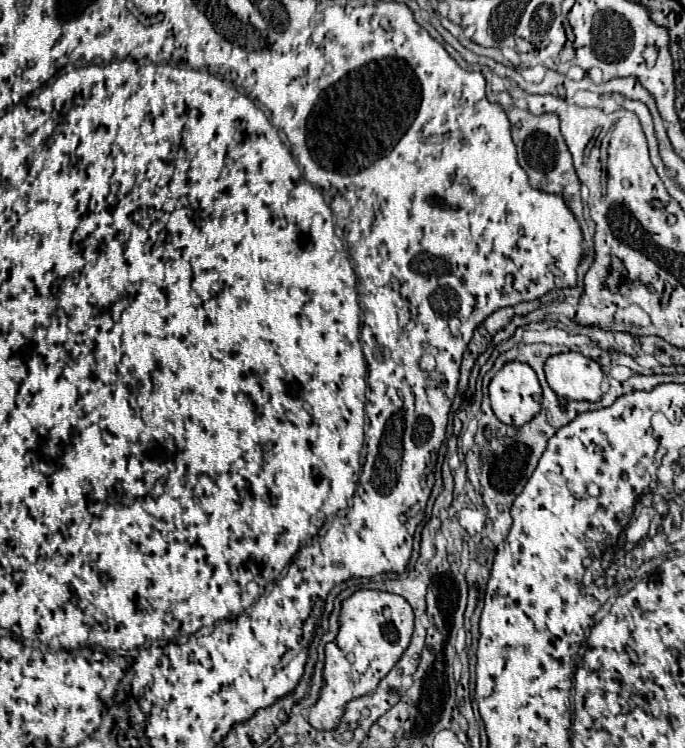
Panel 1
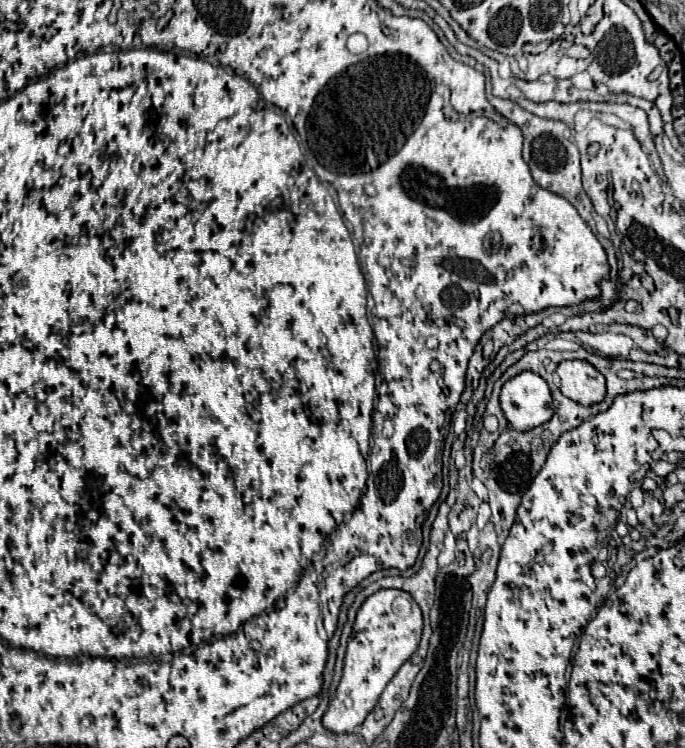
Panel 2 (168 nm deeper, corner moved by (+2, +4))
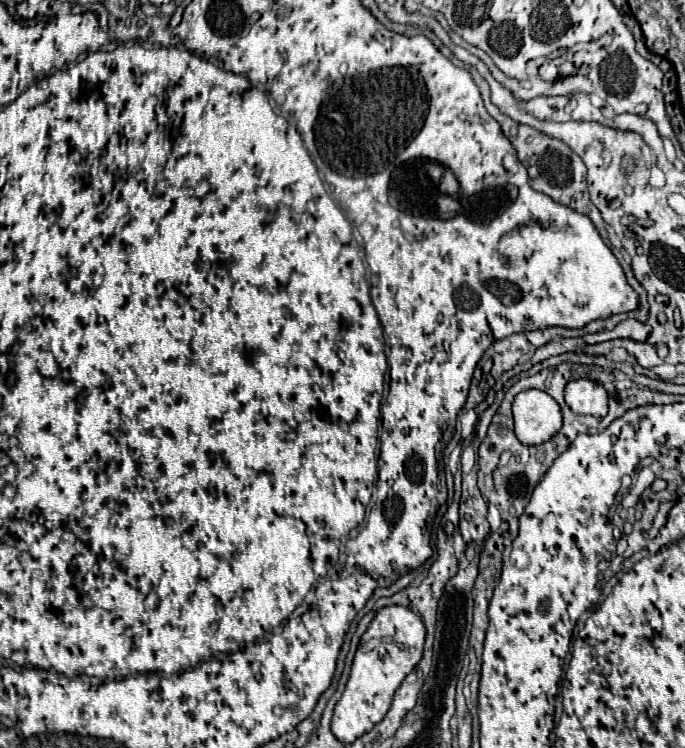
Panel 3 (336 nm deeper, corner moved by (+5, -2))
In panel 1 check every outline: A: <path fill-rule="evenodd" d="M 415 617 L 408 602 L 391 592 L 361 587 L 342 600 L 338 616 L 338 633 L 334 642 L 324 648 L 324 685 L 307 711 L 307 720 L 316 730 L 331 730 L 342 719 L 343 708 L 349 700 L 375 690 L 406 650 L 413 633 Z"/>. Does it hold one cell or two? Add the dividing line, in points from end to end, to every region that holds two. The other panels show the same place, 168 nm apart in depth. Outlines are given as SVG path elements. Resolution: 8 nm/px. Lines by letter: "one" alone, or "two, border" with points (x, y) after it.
A: one

